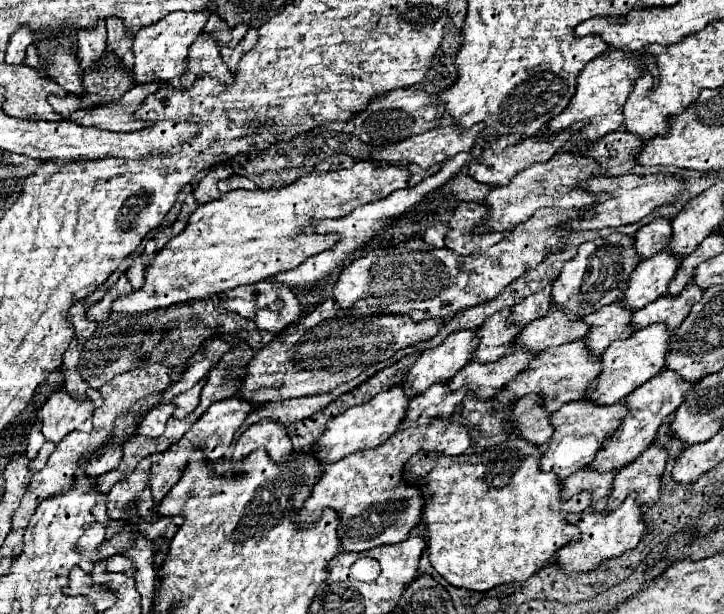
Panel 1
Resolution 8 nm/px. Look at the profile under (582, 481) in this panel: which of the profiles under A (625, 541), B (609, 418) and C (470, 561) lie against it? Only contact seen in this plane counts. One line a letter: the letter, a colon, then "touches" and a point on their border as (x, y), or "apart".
A: touches (595, 511)
B: touches (575, 471)
C: touches (574, 494)

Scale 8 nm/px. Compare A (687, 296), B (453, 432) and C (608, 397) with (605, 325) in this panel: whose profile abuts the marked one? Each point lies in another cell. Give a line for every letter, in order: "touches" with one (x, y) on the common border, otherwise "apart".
A: touches (629, 321)
B: apart
C: touches (614, 341)

